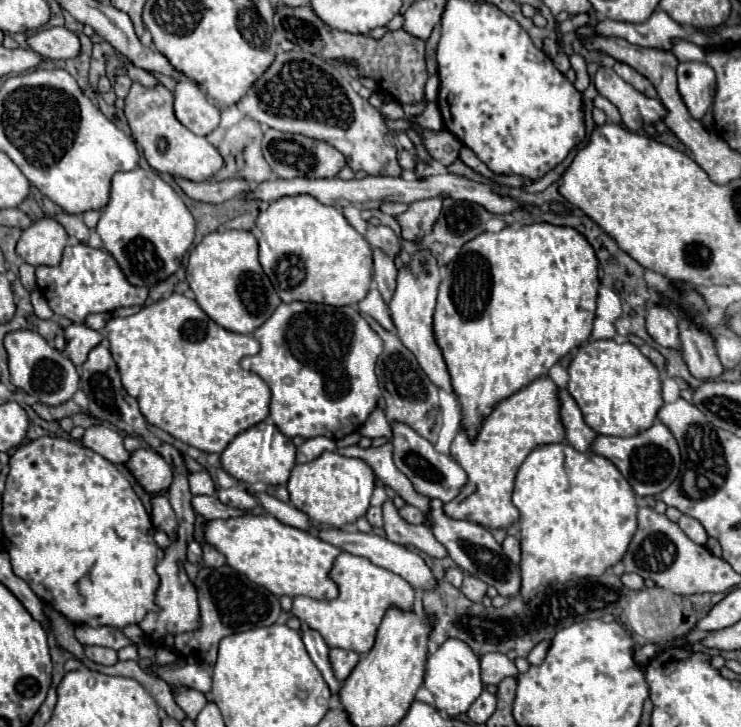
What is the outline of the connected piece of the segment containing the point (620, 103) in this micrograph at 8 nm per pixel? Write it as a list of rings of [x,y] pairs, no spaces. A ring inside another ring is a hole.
[[[600,66],[594,76],[596,90],[608,98],[620,112],[622,122],[628,130],[638,132],[642,124],[652,124],[662,120],[666,110],[658,98],[646,98],[638,90],[634,90],[628,82],[624,82],[612,68]]]

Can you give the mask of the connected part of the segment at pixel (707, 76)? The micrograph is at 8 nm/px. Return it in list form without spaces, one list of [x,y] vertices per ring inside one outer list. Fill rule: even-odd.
[[[680,62],[676,68],[678,76],[678,92],[690,112],[692,118],[702,120],[710,110],[714,92],[716,92],[716,76],[704,62]]]

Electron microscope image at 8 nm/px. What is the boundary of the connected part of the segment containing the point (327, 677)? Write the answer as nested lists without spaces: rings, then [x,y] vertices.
[[[306,630],[306,632],[302,632],[302,640],[304,640],[304,644],[306,644],[306,650],[308,650],[312,662],[316,664],[316,668],[318,668],[320,674],[324,676],[324,682],[328,684],[328,688],[332,690],[332,694],[338,694],[342,684],[336,680],[334,670],[332,670],[332,666],[330,666],[330,658],[328,658],[330,648],[326,646],[324,638],[322,638],[316,630]]]

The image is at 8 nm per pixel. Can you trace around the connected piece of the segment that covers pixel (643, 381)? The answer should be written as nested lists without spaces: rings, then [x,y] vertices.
[[[588,340],[578,348],[574,360],[570,362],[568,372],[570,372],[568,392],[576,400],[576,404],[580,406],[580,410],[584,414],[584,422],[596,434],[606,434],[606,436],[638,434],[638,432],[652,426],[660,406],[664,404],[658,368],[632,342],[616,344],[614,340]]]

